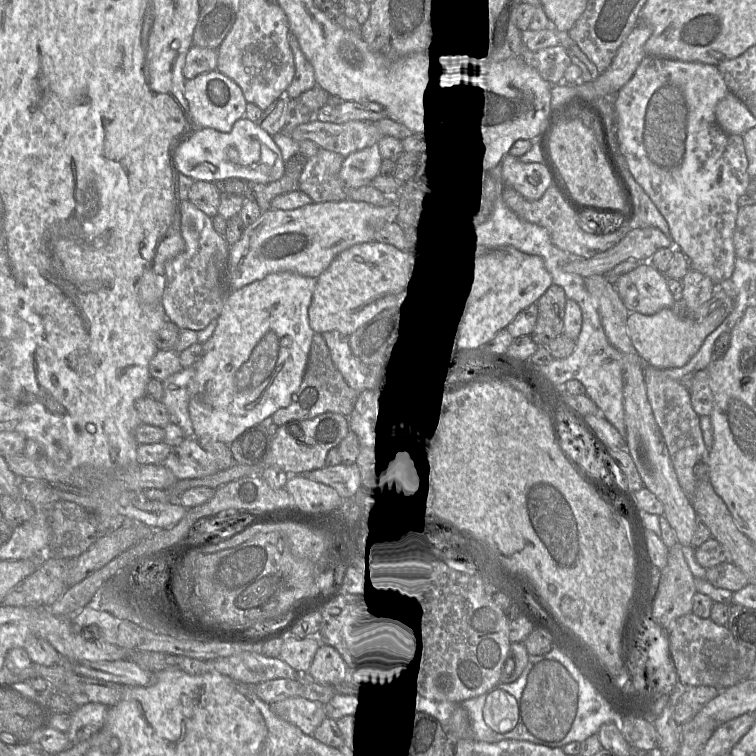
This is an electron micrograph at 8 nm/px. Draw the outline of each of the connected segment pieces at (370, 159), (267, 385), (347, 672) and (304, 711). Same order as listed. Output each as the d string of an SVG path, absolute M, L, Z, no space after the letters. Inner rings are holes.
M378 144L354 152L344 158L340 178L350 189L371 185L380 172L382 160Z
M284 271L271 273L261 280L256 280L238 290L231 290L217 318L217 326L211 337L204 343L202 356L194 365L195 375L189 383L189 414L193 425L194 437L198 439L216 439L231 444L238 436L249 428L261 423L265 418L272 416L280 408L288 406L303 380L311 341L314 331L309 324L308 308L312 300L317 278L304 276L296 272Z
M321 644L308 669L308 676L318 683L337 684L351 676L351 666L333 646Z
M290 697L268 704L279 718L311 736L328 715L326 704L305 697Z

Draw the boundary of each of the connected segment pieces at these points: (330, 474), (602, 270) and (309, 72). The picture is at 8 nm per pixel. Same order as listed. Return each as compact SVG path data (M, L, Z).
M358 460L351 465L340 463L298 475L333 487L343 499L352 497L364 486Z
M636 227L610 249L597 253L591 258L570 258L563 265L565 272L576 273L582 277L605 275L613 267L628 258L649 261L660 248L673 247L670 236L656 227Z
M291 32L288 34L288 43L294 57L295 74L286 90L286 97L287 99L294 99L316 86L316 79L313 66L306 59L297 38Z

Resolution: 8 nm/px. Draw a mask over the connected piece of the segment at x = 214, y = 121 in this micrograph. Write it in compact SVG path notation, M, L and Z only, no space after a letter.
M218 70L186 79L184 96L195 124L201 128L212 128L222 133L231 132L234 123L244 118L247 101L241 88Z

